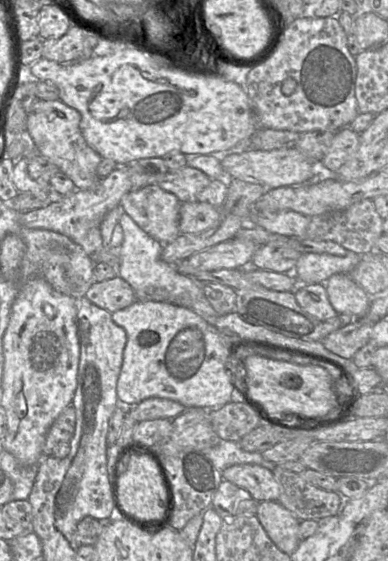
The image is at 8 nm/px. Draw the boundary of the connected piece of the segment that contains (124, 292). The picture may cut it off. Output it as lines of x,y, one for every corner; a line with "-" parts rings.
118,276
93,283
85,297
111,314
132,305
137,300
131,285

